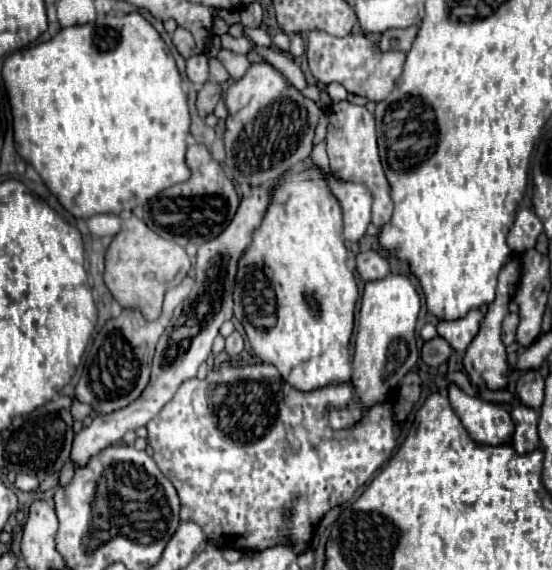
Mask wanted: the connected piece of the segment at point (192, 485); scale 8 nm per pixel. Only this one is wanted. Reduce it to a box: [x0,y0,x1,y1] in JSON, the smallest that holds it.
[147,361,401,553]

